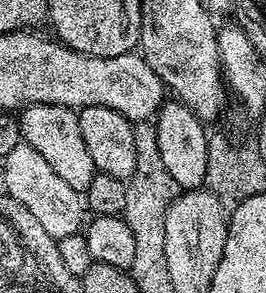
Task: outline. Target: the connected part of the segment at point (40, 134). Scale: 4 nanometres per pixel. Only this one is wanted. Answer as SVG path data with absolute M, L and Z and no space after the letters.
M30 105L19 114L20 136L23 144L34 147L46 163L65 183L70 183L74 191L83 194L90 187L90 179L97 173L90 150L82 140L82 127L78 127L77 110L61 105Z

